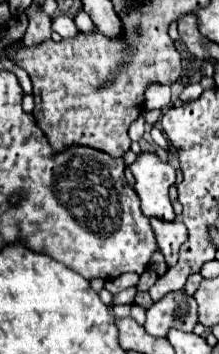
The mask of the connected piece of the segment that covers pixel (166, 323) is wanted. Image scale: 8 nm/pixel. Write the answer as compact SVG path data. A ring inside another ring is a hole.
M171 291L147 311L145 331L155 337L165 337L169 329L193 331L197 323L197 303L185 291Z

